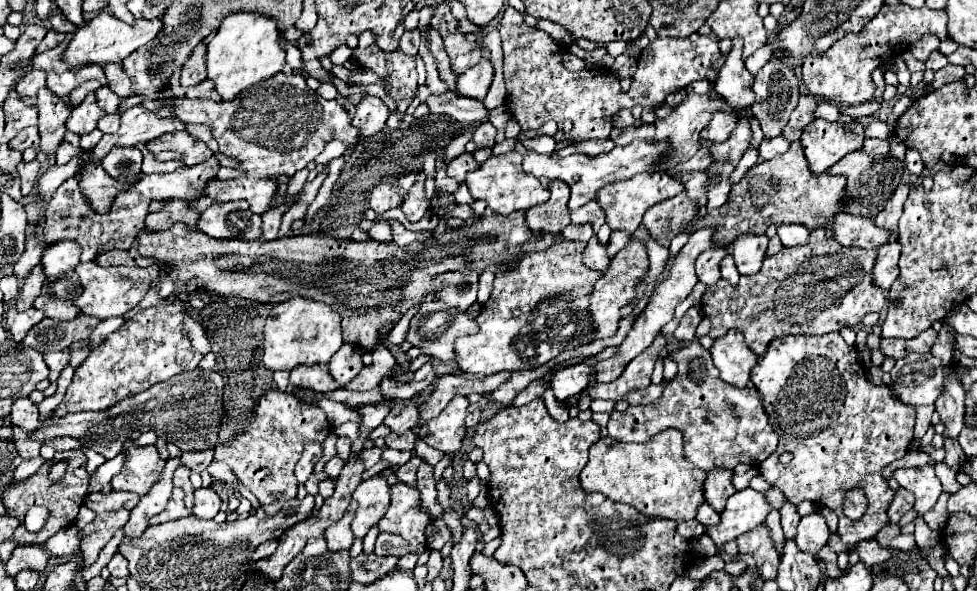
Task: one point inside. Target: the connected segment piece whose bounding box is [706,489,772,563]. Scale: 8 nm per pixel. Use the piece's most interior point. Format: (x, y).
(747, 509)

